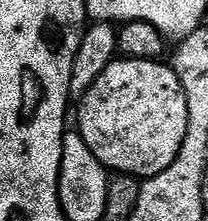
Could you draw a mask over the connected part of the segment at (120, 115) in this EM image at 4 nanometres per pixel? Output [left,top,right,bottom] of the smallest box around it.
[76,58,187,181]

